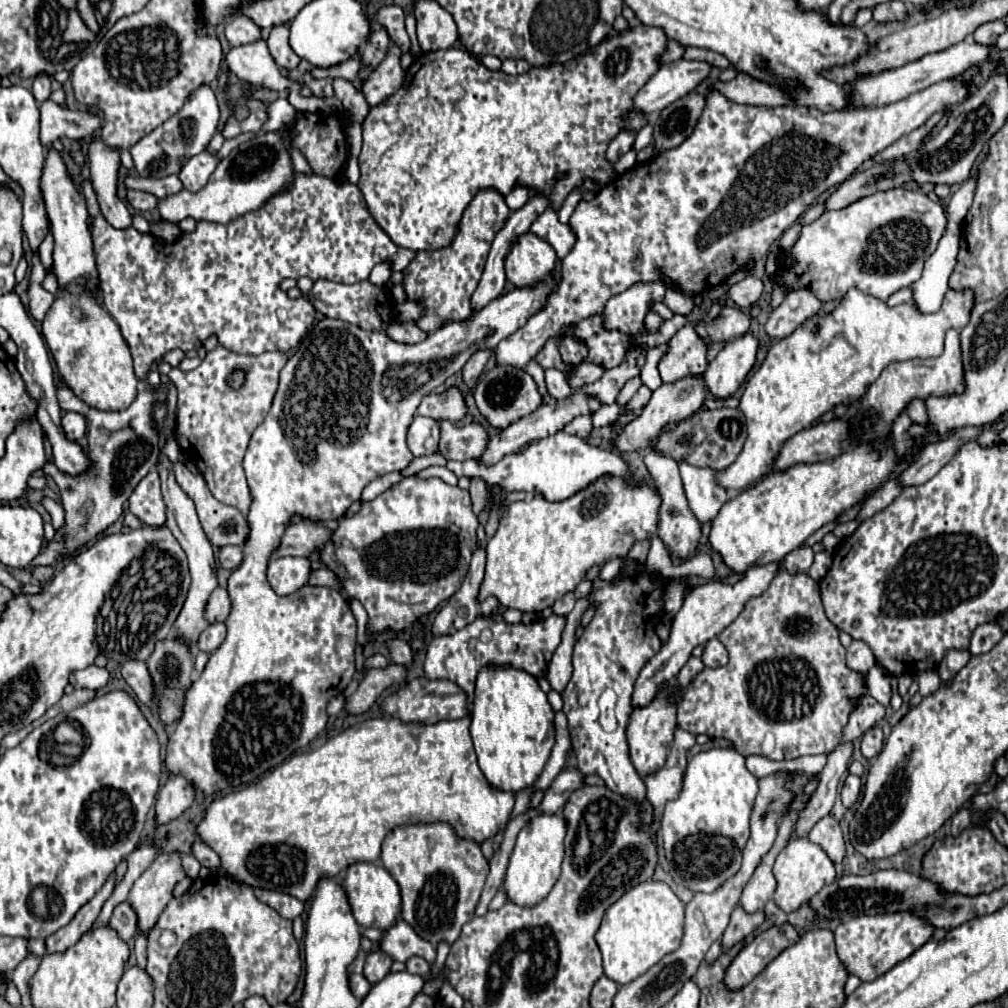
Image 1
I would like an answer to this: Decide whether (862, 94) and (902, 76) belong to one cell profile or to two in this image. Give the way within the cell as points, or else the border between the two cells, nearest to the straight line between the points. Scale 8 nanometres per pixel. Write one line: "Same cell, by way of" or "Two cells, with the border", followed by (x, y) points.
Same cell, by way of (881, 81)

